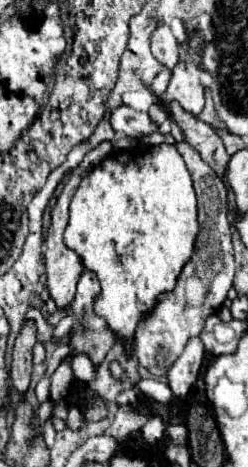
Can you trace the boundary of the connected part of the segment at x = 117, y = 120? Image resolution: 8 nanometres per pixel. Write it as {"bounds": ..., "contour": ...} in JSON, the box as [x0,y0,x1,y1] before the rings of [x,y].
{"bounds":[109,104,157,138],"contour":[[[125,104],[117,106],[111,112],[109,122],[115,132],[125,132],[131,138],[139,138],[143,134],[151,134],[153,130],[157,130],[157,124],[149,120],[147,112],[139,112],[131,106],[125,106]]]}

